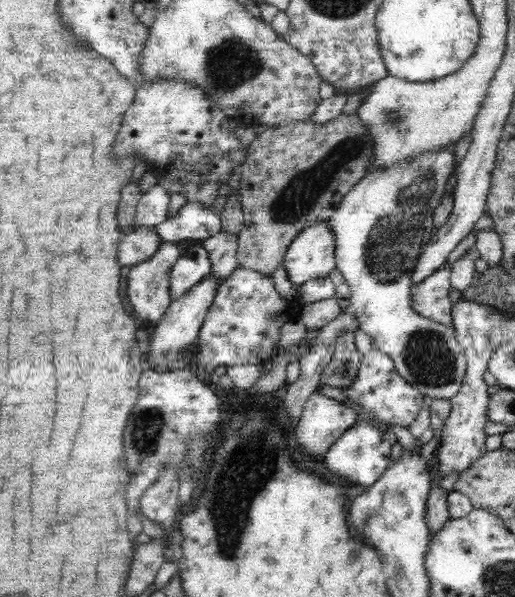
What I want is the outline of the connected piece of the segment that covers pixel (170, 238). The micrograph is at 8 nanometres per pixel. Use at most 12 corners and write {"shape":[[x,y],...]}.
{"shape":[[191,202],[151,227],[161,242],[208,239],[221,218]]}

